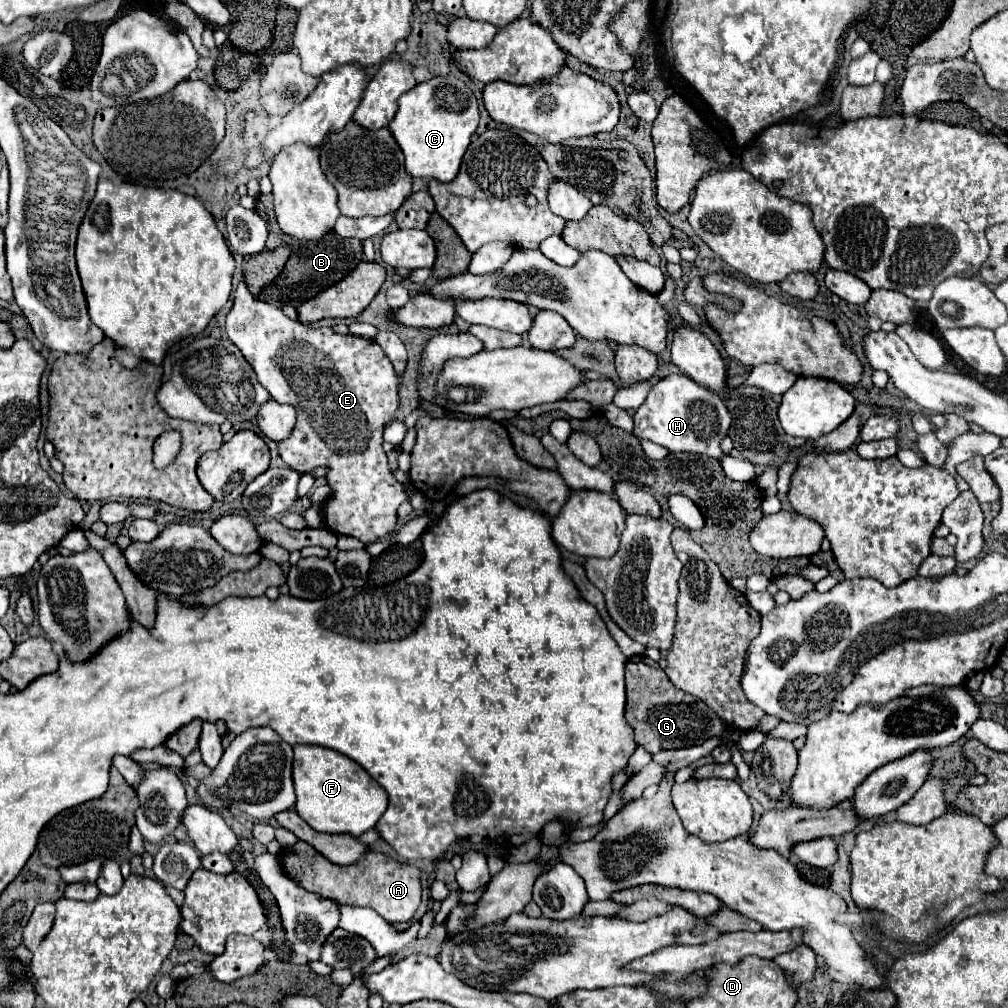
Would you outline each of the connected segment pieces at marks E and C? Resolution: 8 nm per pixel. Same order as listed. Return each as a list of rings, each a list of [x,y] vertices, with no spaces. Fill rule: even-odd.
[[[240,280],[240,284],[236,286],[236,294],[234,294],[234,304],[232,304],[232,310],[228,312],[226,316],[226,334],[228,338],[240,348],[240,352],[244,354],[244,358],[250,362],[250,366],[254,368],[254,372],[258,374],[258,380],[260,384],[270,392],[270,396],[278,402],[278,404],[290,404],[296,408],[296,414],[298,414],[298,422],[294,426],[294,432],[282,440],[282,444],[278,444],[280,448],[280,456],[282,460],[296,472],[304,474],[304,472],[310,472],[318,466],[328,466],[328,484],[332,486],[332,496],[326,500],[326,508],[324,508],[324,522],[326,522],[326,528],[336,532],[336,534],[346,534],[346,536],[354,536],[358,540],[362,540],[366,546],[390,536],[394,530],[396,530],[396,522],[398,522],[398,506],[408,498],[406,496],[406,490],[404,486],[392,476],[390,468],[388,468],[388,460],[386,460],[386,454],[382,450],[382,434],[384,434],[384,428],[394,420],[394,414],[398,410],[398,376],[392,368],[392,362],[388,360],[388,356],[384,354],[384,350],[374,342],[374,340],[366,340],[366,338],[358,338],[358,336],[340,336],[336,334],[332,328],[310,328],[310,326],[304,326],[302,322],[298,320],[290,320],[284,316],[284,312],[280,308],[274,308],[272,304],[266,304],[262,300],[258,300],[244,284],[244,280]]]
[[[446,74],[416,84],[410,92],[400,96],[398,112],[388,128],[404,154],[406,172],[410,176],[452,182],[460,170],[460,160],[476,134],[478,120],[480,112],[474,92],[456,76]]]

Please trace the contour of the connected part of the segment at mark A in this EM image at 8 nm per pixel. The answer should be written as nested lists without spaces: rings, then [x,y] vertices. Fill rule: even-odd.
[[[298,842],[292,848],[280,852],[280,866],[298,886],[320,894],[324,898],[338,900],[342,904],[368,906],[376,910],[390,924],[410,922],[414,912],[420,906],[420,870],[410,864],[402,864],[394,858],[384,856],[382,852],[368,852],[364,860],[358,860],[350,866],[338,866],[326,860],[318,850],[306,842]]]

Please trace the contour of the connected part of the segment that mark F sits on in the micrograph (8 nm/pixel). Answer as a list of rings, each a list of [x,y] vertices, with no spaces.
[[[294,746],[294,786],[296,786],[296,812],[318,832],[328,834],[354,834],[360,836],[368,828],[376,826],[380,816],[388,808],[386,790],[354,760],[348,756],[322,748],[322,746]]]

